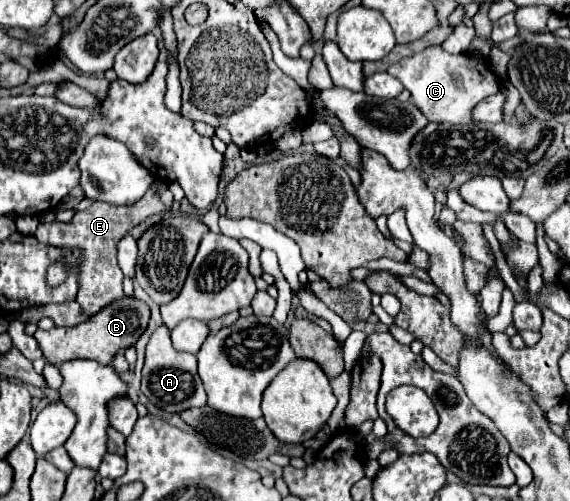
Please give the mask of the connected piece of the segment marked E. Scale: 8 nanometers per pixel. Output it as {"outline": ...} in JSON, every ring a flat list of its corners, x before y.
{"outline":[[148,190,148,194,138,200,134,206,106,206,104,202,94,202,82,212,76,212,74,218,68,224,62,222,42,222,38,224,38,230,34,236,42,244,52,244,52,246,64,246,64,242,82,242,84,248,84,266,80,272,80,288,76,294,76,302,82,306,82,310,92,316,100,312,104,306,112,304,114,300,120,300,124,296,122,292,122,280,124,274,118,268,116,260,116,246,118,242,130,234,134,226,150,218,152,214,162,214,168,212,170,208,160,202,160,198]]}

